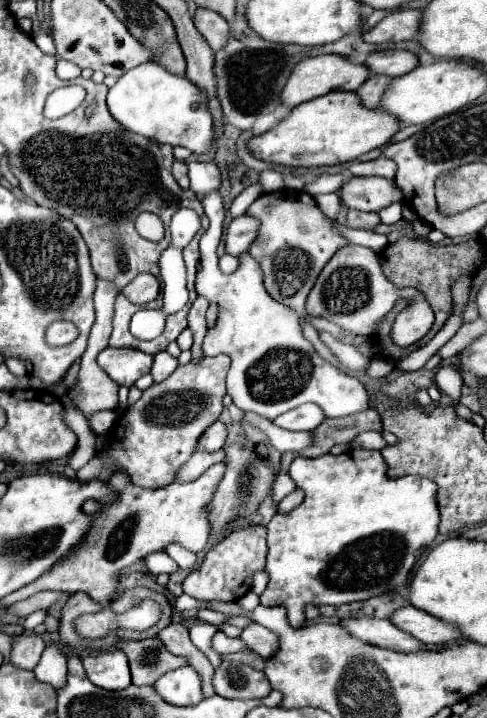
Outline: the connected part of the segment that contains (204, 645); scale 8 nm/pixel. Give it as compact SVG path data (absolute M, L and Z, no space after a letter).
M196 622L192 628L190 628L190 638L194 642L194 646L206 654L206 658L210 660L210 664L214 668L220 666L222 662L222 656L212 648L212 636L214 636L214 626L212 624L204 624L204 622Z

